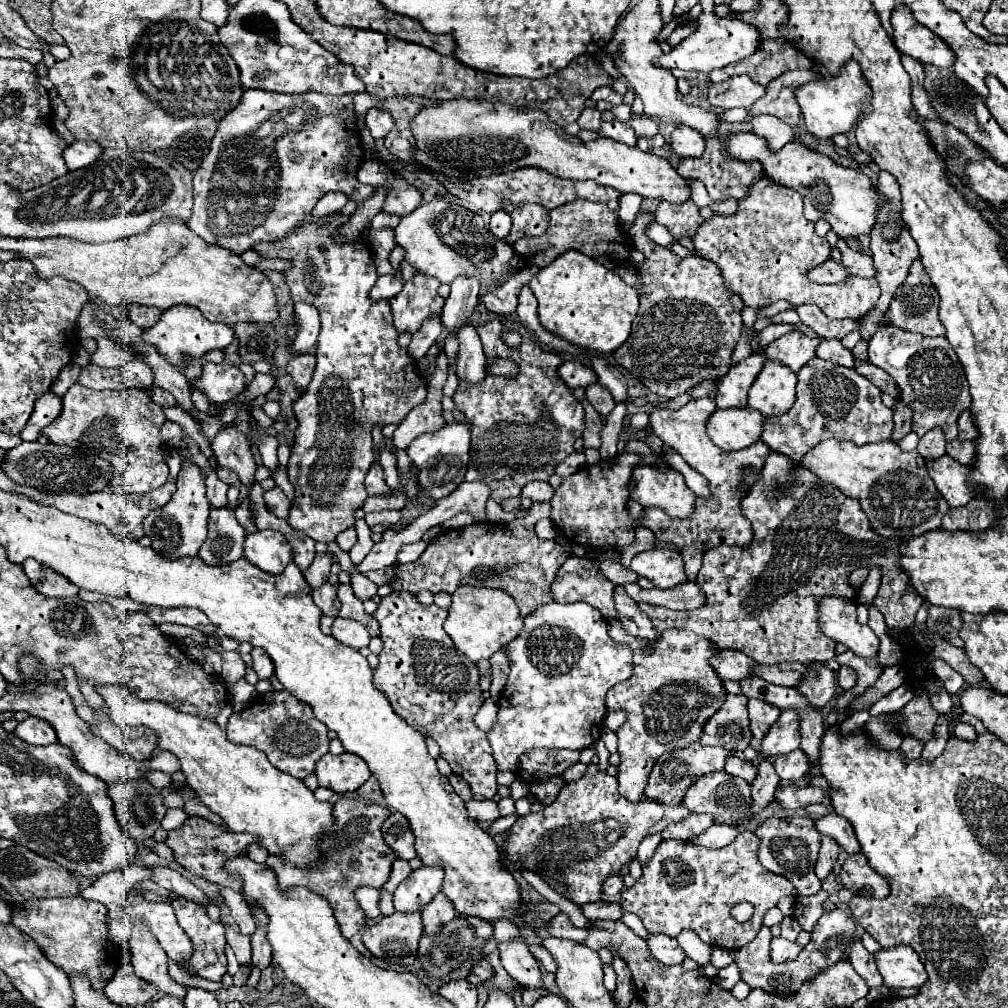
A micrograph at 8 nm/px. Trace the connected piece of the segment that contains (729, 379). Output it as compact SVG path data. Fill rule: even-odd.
M754 352L748 358L734 364L730 372L718 380L718 394L716 394L718 408L744 408L746 406L748 388L756 380L756 374L762 370L764 360L766 360L764 354Z

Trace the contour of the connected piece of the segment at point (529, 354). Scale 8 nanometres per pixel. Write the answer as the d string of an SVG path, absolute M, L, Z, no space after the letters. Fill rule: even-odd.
M494 318L478 326L478 334L484 344L486 362L506 358L518 364L518 374L514 378L488 372L478 384L460 380L452 396L456 410L472 424L466 480L486 482L492 490L490 498L502 502L518 496L528 482L548 480L554 474L556 464L574 452L574 442L584 432L584 408L556 372L564 362L562 356L542 350L522 324ZM506 328L516 328L522 334L520 348L508 348L500 340L502 330Z

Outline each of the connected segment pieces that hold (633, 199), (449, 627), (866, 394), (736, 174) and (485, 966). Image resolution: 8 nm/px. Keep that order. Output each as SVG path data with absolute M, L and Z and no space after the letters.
M624 194L620 198L620 210L618 210L620 220L634 222L636 214L640 212L640 204L642 204L642 198L638 198L638 194Z
M460 586L452 594L452 606L444 622L444 630L452 638L454 646L474 662L488 660L506 642L514 640L520 628L522 628L522 618L510 594L506 594L504 590L474 588L474 586Z
M814 358L798 372L798 388L794 406L776 418L766 418L762 442L774 452L786 454L794 462L800 462L806 452L818 446L822 440L848 440L858 446L868 442L890 440L894 422L890 408L880 400L880 390L854 368L844 368L828 360Z
M720 124L718 132L714 136L706 138L706 150L700 158L680 158L678 168L676 168L678 174L682 174L684 178L702 180L708 194L714 200L726 200L726 198L742 200L742 198L746 198L746 194L750 192L750 186L762 178L764 170L762 170L762 164L758 160L742 162L742 160L736 160L728 154L726 140L728 140L728 136L732 136L736 132L752 132L752 126L750 124Z
M478 960L474 966L472 966L472 970L470 970L470 974L466 976L466 980L470 982L470 984L482 984L482 982L486 982L488 978L492 978L494 974L492 974L492 970L490 970L490 964L486 962L486 960Z

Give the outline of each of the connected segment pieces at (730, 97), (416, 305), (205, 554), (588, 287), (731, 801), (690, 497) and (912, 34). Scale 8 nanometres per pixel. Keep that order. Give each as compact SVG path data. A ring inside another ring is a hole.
M734 76L726 82L712 84L708 90L708 102L716 108L750 108L758 96L764 94L764 88L752 82L746 76Z
M416 274L414 280L406 282L402 292L390 300L392 318L398 332L416 334L420 326L444 308L444 298L438 296L440 282L436 278Z
M218 508L208 516L208 538L200 546L200 558L208 566L226 566L244 556L244 528L238 524L234 510Z
M570 250L570 254L562 254L562 258L558 258L558 262L552 262L550 266L542 268L530 280L528 286L538 300L538 318L540 318L542 328L578 348L598 352L598 354L612 354L630 336L632 320L638 312L638 294L634 288L630 288L626 282L622 282L622 278L616 272L598 264L590 256L574 254Z
M724 770L710 772L690 786L682 802L690 806L690 812L714 814L716 824L744 826L750 812L750 784Z
M640 464L632 472L630 498L640 506L658 506L674 518L686 518L694 510L694 494L684 484L678 470L658 470L656 466Z
M898 2L892 10L890 22L894 30L894 44L902 54L920 60L922 64L952 68L954 52L938 36L934 36L930 30L918 24L916 18L910 14L908 6L902 6L902 2Z

